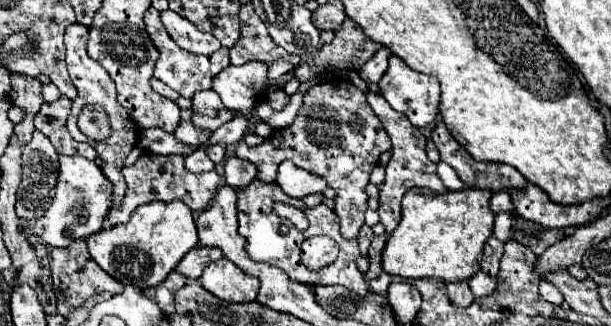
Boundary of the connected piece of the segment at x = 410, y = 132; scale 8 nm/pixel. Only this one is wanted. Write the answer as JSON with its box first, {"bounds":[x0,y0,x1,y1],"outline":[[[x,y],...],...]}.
{"bounds":[367,91,447,233],"outline":[[[369,91],[367,93],[367,103],[371,105],[371,109],[375,111],[375,115],[379,117],[379,121],[383,123],[385,131],[389,133],[389,137],[393,141],[393,153],[391,153],[391,159],[385,167],[385,181],[379,187],[381,189],[381,193],[379,193],[381,223],[385,225],[385,231],[391,233],[401,221],[401,197],[405,195],[407,189],[411,189],[411,187],[429,187],[435,193],[445,193],[447,189],[443,187],[441,179],[437,177],[435,163],[429,161],[427,155],[425,155],[425,137],[421,135],[421,131],[417,127],[413,127],[407,121],[407,117],[403,117],[399,111],[391,109],[391,105],[383,99],[383,95],[377,95],[377,93]]]}

